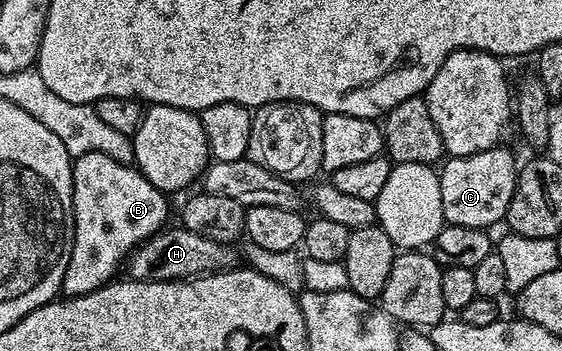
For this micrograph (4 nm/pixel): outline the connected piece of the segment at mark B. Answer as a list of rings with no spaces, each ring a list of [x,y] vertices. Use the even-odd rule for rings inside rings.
[[[82,151],[75,156],[72,165],[72,212],[74,213],[74,241],[70,253],[70,265],[62,277],[61,292],[65,296],[94,293],[99,287],[117,278],[116,270],[121,270],[126,256],[133,247],[146,242],[154,233],[169,222],[168,203],[165,192],[159,191],[143,175],[140,168],[132,163],[114,161],[101,151]]]

